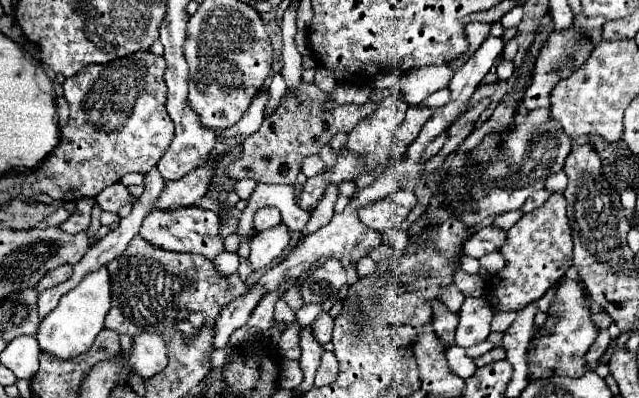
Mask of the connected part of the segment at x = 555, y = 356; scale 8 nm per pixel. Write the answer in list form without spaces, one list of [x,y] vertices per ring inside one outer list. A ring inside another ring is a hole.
[[[563,278],[559,282],[557,294],[555,294],[551,308],[549,308],[549,318],[543,326],[545,334],[541,336],[533,354],[529,356],[529,360],[531,360],[529,378],[539,380],[539,378],[551,376],[551,374],[563,374],[563,376],[579,378],[581,372],[587,370],[583,356],[597,336],[597,326],[591,320],[591,310],[585,308],[585,304],[583,304],[585,296],[587,296],[587,292],[579,286],[579,280]]]

